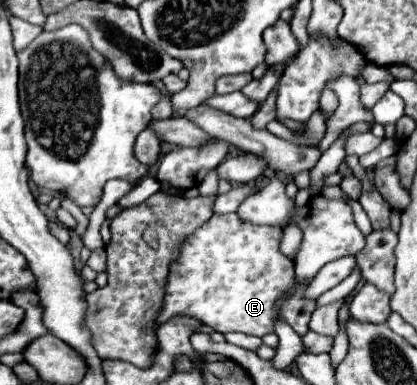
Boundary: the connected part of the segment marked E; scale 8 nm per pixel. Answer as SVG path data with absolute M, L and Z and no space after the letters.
M213 214L207 224L195 230L193 236L187 238L187 242L181 246L181 256L171 264L171 274L167 280L167 292L165 292L165 304L163 310L157 318L157 326L161 326L165 320L169 320L175 314L185 314L193 316L205 326L215 328L217 332L243 332L243 334L253 334L253 336L265 336L273 332L273 322L275 322L275 300L285 294L289 288L295 290L291 292L289 300L285 300L285 306L281 308L281 316L285 322L293 326L293 330L303 336L309 330L309 318L315 310L315 300L305 300L303 290L307 288L305 284L295 282L295 272L293 272L293 262L279 250L283 230L279 226L255 226L241 222L237 214L223 214L217 216Z

